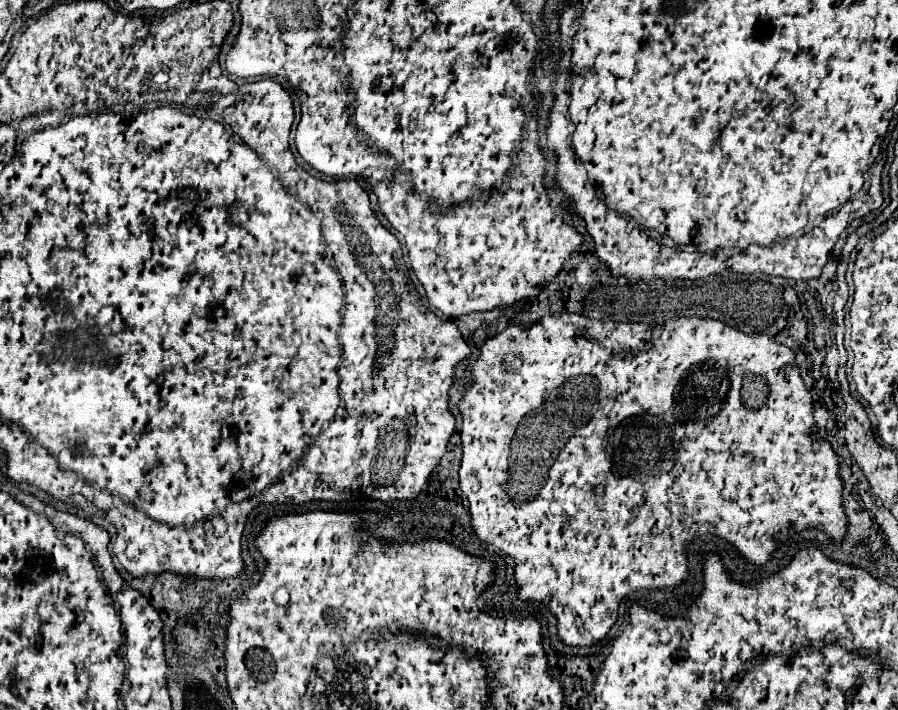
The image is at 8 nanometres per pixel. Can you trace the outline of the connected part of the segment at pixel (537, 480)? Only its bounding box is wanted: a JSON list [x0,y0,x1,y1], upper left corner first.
[457,312,849,648]

